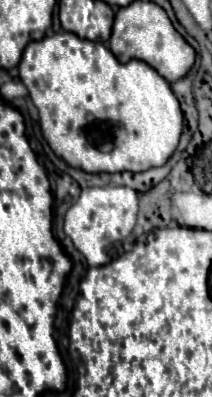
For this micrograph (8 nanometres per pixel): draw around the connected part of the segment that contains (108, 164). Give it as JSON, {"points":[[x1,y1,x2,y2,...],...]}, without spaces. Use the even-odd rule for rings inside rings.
{"points":[[56,32,52,36,44,36,42,40,34,40,32,44,26,46,22,60,18,64,20,70,20,80,24,82,24,86,28,88,28,94,34,102,34,106,38,108,40,114,40,122,42,122,42,136,46,138,46,142,50,144,50,148,64,158,72,168,80,168,84,172,144,172,148,168,154,166,162,166,166,164,166,160,172,156,172,152,178,146,180,134,182,134,182,110,180,104,174,96,174,92,170,90,170,84,148,64,144,64,142,60,130,60,126,64,118,62,116,56,100,42,92,42,92,40,82,40,72,32]]}

